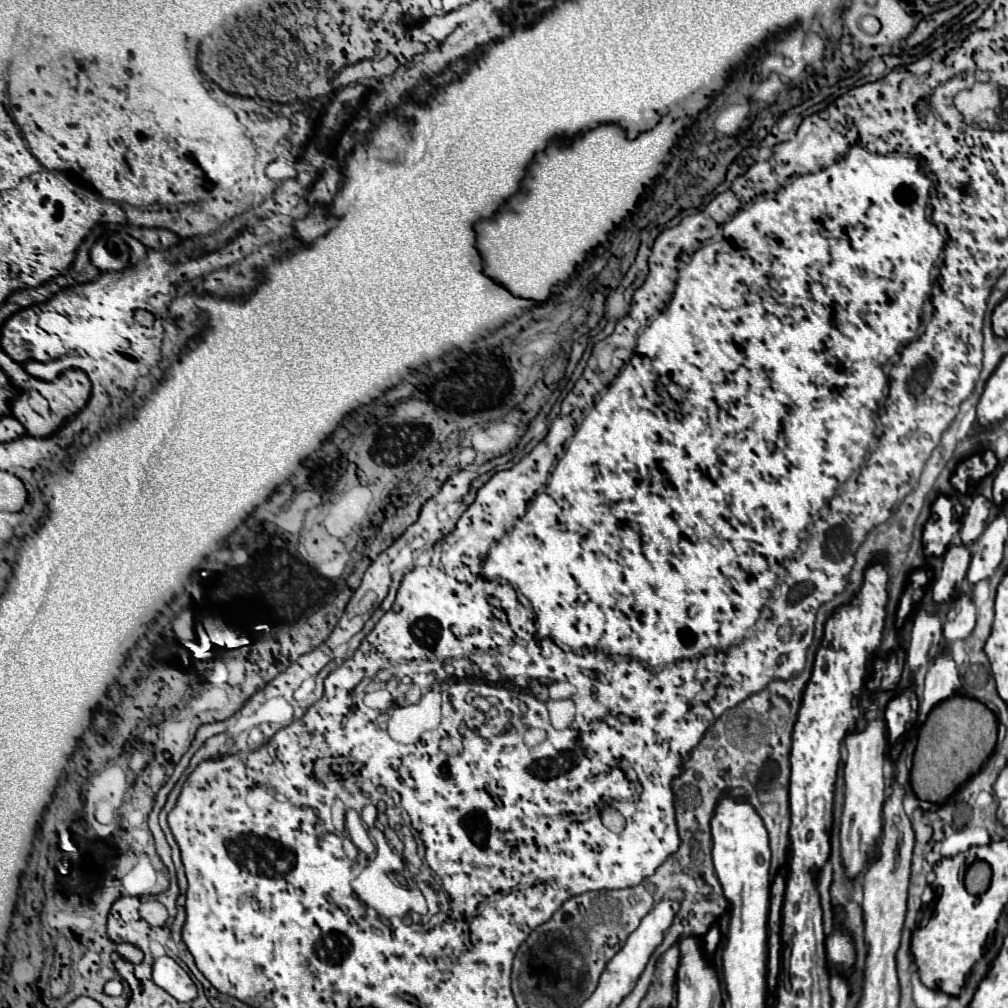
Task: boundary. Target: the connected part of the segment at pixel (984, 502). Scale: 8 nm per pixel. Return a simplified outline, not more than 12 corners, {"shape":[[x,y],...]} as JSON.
{"shape":[[983,494],[963,518],[961,544],[971,546],[989,522],[991,502]]}

